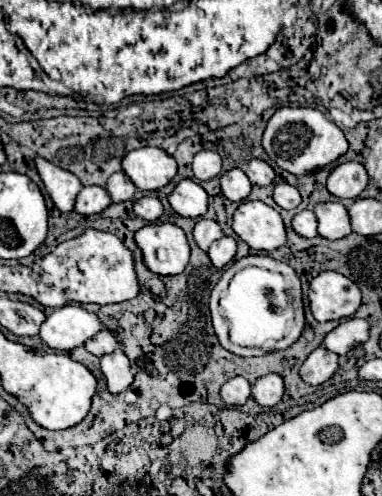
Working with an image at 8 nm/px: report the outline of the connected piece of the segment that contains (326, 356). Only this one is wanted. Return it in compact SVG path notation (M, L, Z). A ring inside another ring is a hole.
M319 346L319 348L313 350L313 352L309 354L309 358L303 362L299 374L301 374L301 378L303 378L307 384L313 384L313 386L323 384L325 380L329 380L329 378L335 374L335 370L337 370L337 358L339 358L337 354L333 354L333 352L329 352L327 348Z

